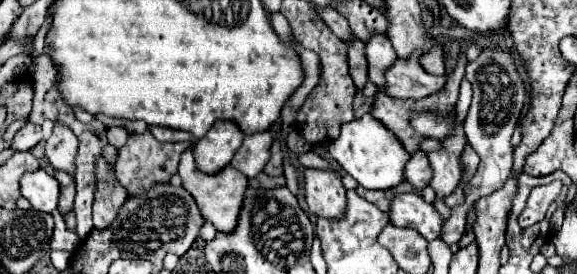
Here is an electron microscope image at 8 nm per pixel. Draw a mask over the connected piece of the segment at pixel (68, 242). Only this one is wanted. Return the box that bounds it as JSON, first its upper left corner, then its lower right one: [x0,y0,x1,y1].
[51,209,79,251]

